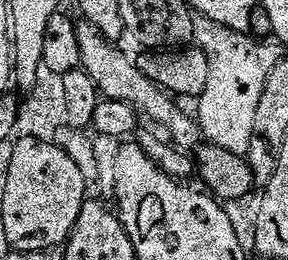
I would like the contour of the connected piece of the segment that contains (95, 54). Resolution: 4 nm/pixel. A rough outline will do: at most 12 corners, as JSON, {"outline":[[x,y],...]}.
{"outline":[[78,23],[80,67],[106,100],[127,102],[202,147],[201,125],[95,26]]}

